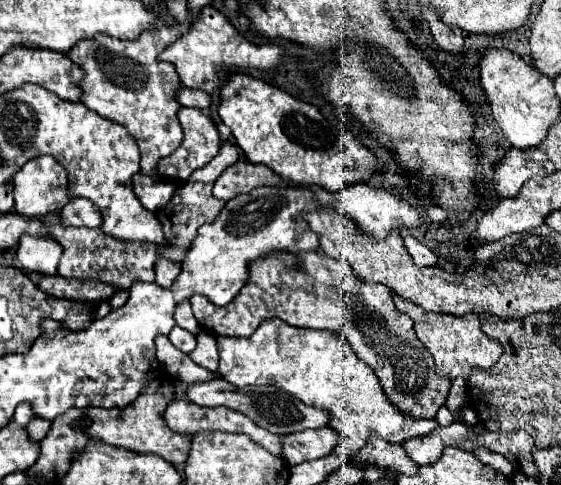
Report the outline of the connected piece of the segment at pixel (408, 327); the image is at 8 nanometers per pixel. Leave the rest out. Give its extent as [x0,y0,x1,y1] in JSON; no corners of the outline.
[192,253,450,417]

